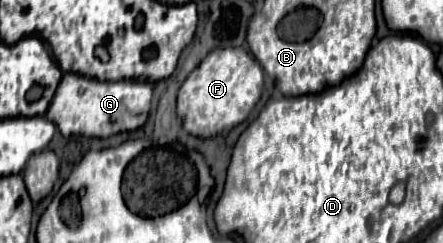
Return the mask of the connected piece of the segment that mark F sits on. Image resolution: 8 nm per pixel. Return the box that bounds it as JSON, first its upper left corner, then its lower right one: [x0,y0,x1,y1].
[178,47,264,137]

